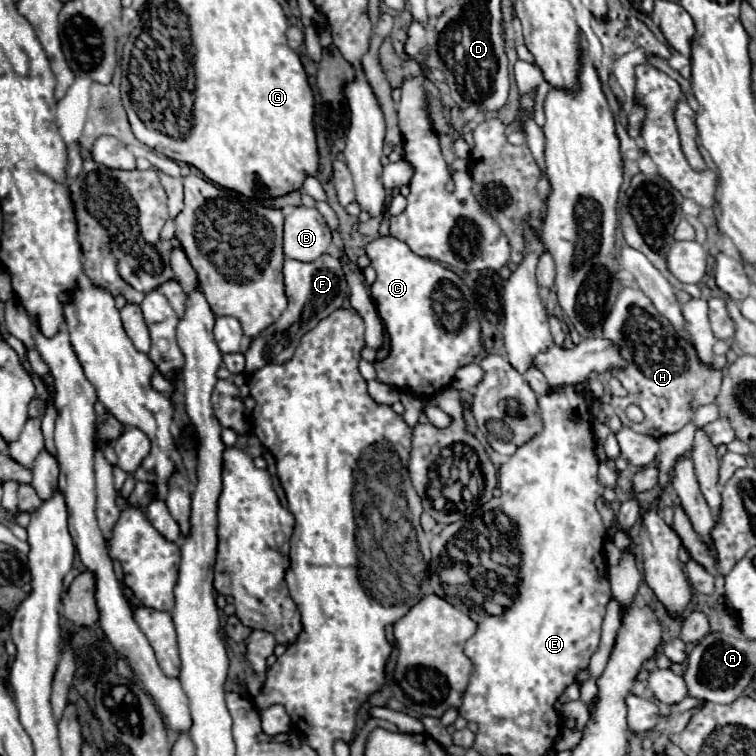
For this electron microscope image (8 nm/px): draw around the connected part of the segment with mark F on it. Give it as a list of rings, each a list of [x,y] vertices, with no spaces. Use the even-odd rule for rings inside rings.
[[[322,255],[314,263],[302,263],[294,259],[284,261],[284,291],[288,293],[288,307],[274,323],[268,327],[258,339],[252,341],[246,351],[246,371],[254,373],[268,363],[286,363],[292,359],[300,339],[304,333],[314,329],[322,319],[326,319],[332,311],[342,307],[342,299],[348,299],[348,283],[342,271],[342,265],[332,255]]]

